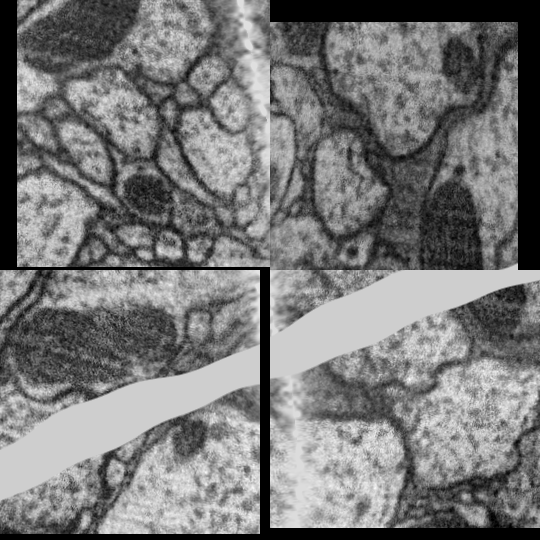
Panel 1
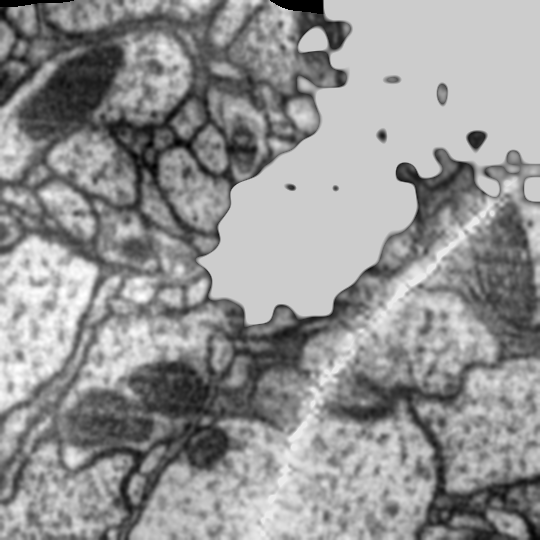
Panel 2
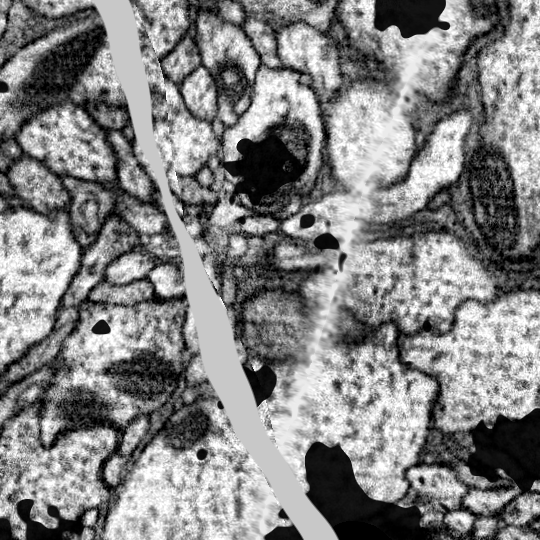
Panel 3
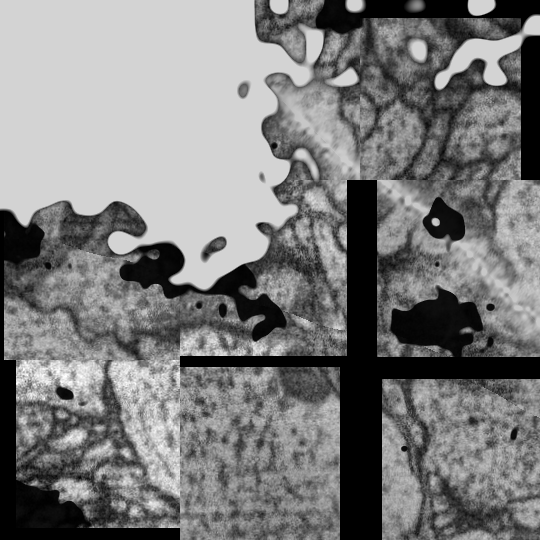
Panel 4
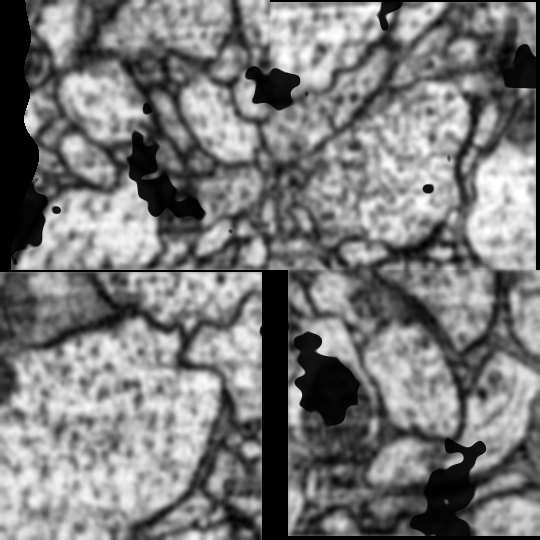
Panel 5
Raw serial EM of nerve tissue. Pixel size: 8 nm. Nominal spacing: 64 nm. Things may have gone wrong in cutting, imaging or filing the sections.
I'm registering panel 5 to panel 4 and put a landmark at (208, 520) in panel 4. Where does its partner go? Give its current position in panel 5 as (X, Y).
(93, 526)

